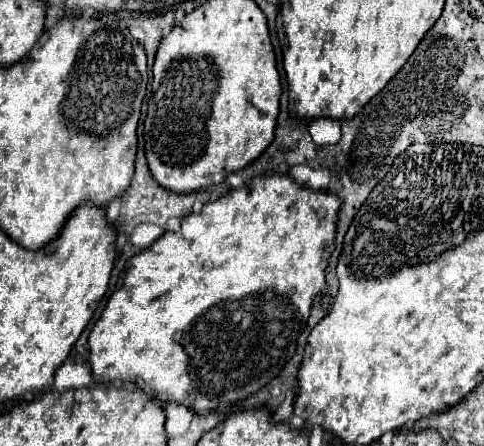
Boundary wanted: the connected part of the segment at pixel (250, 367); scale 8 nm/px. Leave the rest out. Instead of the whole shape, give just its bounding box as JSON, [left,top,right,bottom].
[88,175,340,415]

